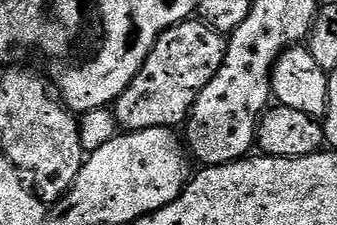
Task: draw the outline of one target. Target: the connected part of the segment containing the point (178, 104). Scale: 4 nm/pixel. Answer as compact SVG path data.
M199 21L176 23L166 29L158 37L154 49L126 93L116 99L117 124L125 132L159 127L179 128L192 112L194 101L198 101L198 93L202 93L202 89L210 85L214 73L222 69L227 48L225 36Z

